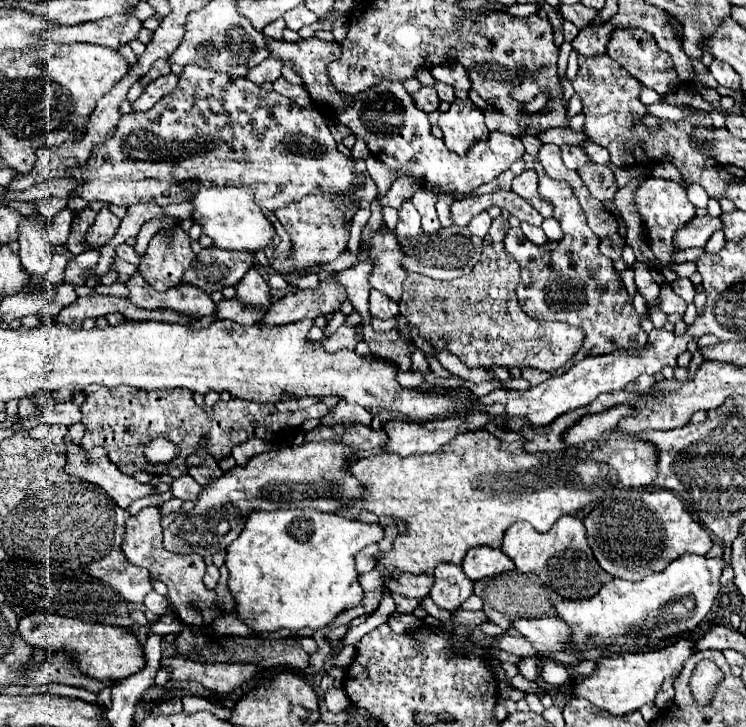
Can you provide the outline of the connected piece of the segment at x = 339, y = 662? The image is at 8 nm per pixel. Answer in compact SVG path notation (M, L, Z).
M342 646L342 648L334 654L334 658L332 658L330 662L332 662L332 666L346 668L346 666L352 664L352 660L354 660L354 646Z

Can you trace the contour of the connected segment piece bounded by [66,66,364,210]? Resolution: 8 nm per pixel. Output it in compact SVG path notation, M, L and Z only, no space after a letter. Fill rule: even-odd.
M184 66L184 74L180 76L178 88L174 92L170 92L168 96L164 96L162 100L158 100L150 110L124 114L118 122L116 132L108 140L104 140L102 144L96 144L92 148L92 154L90 154L88 162L84 166L68 170L66 178L72 178L72 180L78 182L78 186L70 192L70 196L80 196L86 202L98 200L98 202L110 202L110 204L118 204L118 206L132 206L136 202L152 202L152 204L158 204L158 206L168 206L168 204L174 204L174 202L184 202L188 200L191 194L196 193L199 182L200 184L216 184L216 186L248 186L248 188L254 190L256 204L260 204L260 208L264 208L264 210L278 210L278 208L288 206L290 202L296 202L296 200L300 200L308 194L314 194L314 192L354 190L354 188L364 184L362 174L358 174L358 178L356 178L354 160L346 158L336 148L336 142L334 142L334 138L328 130L328 120L318 108L302 108L296 102L288 100L286 96L282 96L274 90L266 90L266 88L260 88L260 86L252 84L248 78L224 76L220 72L212 72L212 70L206 70L206 68L200 68L200 66ZM186 182L194 182L194 188L193 186L184 188Z

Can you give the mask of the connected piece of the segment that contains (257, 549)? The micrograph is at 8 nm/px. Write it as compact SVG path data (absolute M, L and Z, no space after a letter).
M276 510L250 512L240 536L226 548L226 568L230 572L228 592L234 598L238 618L254 632L276 632L280 628L322 630L334 622L344 610L360 604L362 588L354 568L354 556L368 544L380 542L384 530L380 524L348 520L318 510Z

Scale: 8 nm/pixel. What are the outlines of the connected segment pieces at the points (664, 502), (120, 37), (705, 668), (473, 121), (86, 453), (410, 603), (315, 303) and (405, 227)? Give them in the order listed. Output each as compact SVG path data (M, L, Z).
M614 490L584 518L588 544L598 564L628 582L640 582L650 574L662 572L672 560L684 554L706 554L712 548L710 532L692 518L682 500L672 492Z
M120 14L110 16L96 22L84 22L78 26L54 26L44 30L42 36L54 44L70 44L70 42L86 42L86 44L100 44L118 50L122 44L128 44L136 38L136 32L142 28L134 16Z
M712 660L698 662L692 672L692 678L690 678L690 690L692 690L696 704L700 704L700 706L710 704L712 694L718 688L722 678L724 678L724 674Z
M454 100L450 110L440 114L438 126L444 132L446 148L458 156L464 156L476 142L488 140L484 112L470 100Z
M68 438L68 456L66 456L66 474L86 480L100 486L120 508L128 508L134 500L154 494L152 486L136 482L132 476L122 474L116 464L110 462L104 448L82 450L76 448Z
M394 594L394 602L396 602L396 612L398 614L412 614L420 600L418 598L406 598L406 596L400 596L400 594Z
M322 280L316 290L300 290L286 294L274 302L260 324L290 324L302 318L318 318L340 310L340 304L348 300L342 284L336 280Z
M404 200L402 206L398 208L398 226L396 226L396 236L398 238L412 238L420 234L420 214L416 212L414 204L410 200Z

